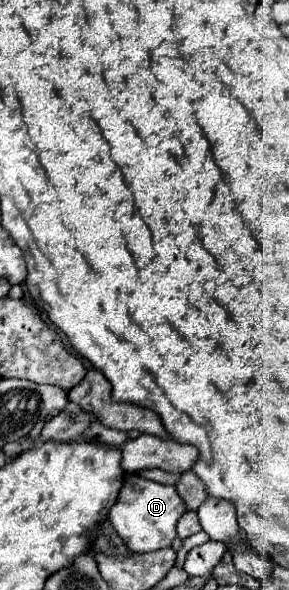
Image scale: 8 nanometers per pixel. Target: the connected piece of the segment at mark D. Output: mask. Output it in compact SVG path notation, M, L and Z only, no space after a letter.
M126 474L118 500L110 508L110 520L114 530L126 540L128 548L142 554L172 546L172 540L176 538L176 522L184 512L186 506L182 504L182 498L174 486L144 480L138 474Z

